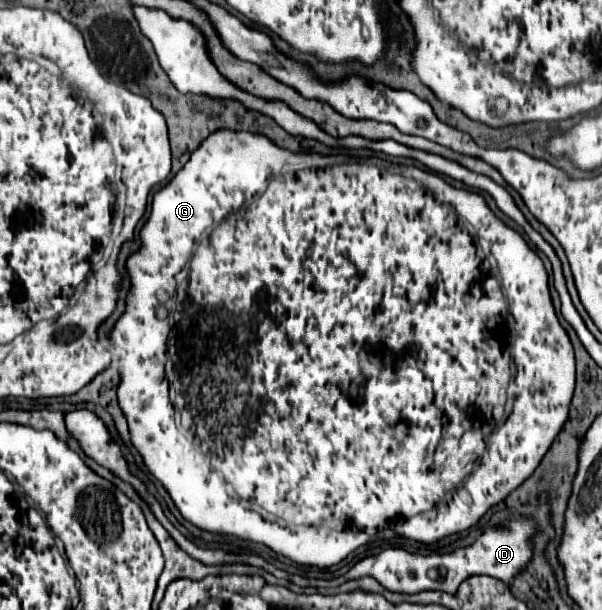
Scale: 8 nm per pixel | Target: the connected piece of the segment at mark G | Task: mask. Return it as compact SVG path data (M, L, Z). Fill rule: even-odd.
M221 128L221 130L217 130L217 132L213 132L213 134L209 134L209 136L207 136L207 138L205 138L205 140L203 140L203 142L201 142L201 146L199 146L199 148L197 148L197 150L195 150L195 152L193 152L193 154L191 154L191 158L189 158L189 160L187 160L187 164L185 164L185 166L183 166L183 168L181 168L181 170L179 170L179 172L177 172L177 174L175 174L175 176L173 176L173 178L171 178L171 182L169 182L169 184L165 184L165 186L163 186L163 188L161 188L161 190L159 190L159 192L155 192L155 194L153 194L153 204L151 204L151 214L149 214L149 218L147 218L147 222L145 222L145 226L143 226L143 228L141 228L141 246L139 246L139 248L137 248L137 250L133 250L133 254L131 254L131 256L129 256L129 260L127 260L127 262L125 262L125 270L127 270L127 274L129 274L129 280L131 280L131 286L129 286L129 292L127 292L127 298L125 298L125 312L123 312L123 314L121 314L121 318L119 318L119 320L117 320L117 322L115 322L115 326L113 326L113 328L111 328L111 332L109 332L109 340L111 340L111 342L113 342L113 346L115 346L115 348L117 348L117 352L119 352L119 360L121 360L121 374L119 374L119 376L121 376L121 380L119 380L119 386L117 386L117 400L119 400L119 406L121 406L121 410L123 410L123 414L125 414L125 418L127 418L127 420L129 420L129 434L131 434L131 442L133 442L133 446L135 446L135 448L137 448L137 452L139 452L139 454L141 454L141 458L143 458L143 464L145 464L145 466L147 466L147 470L149 470L149 472L151 472L151 474L153 474L153 476L155 476L155 478L157 478L157 480L159 480L159 482L161 482L161 484L163 484L163 488L165 488L165 490L167 490L167 492L169 492L169 496L171 496L171 500L173 500L173 502L175 502L175 506L177 506L177 510L179 510L179 512L181 512L181 516L183 516L183 518L185 518L185 520L187 520L187 522L191 522L191 524L193 524L193 526L197 526L197 528L201 528L201 530L207 530L207 532L211 532L211 534L223 534L223 536L225 536L225 534L227 534L227 536L237 536L237 538L239 538L239 540L247 540L247 542L257 542L257 544L265 544L265 546L269 546L269 548L271 548L271 550L273 550L273 552L277 552L277 554L281 554L281 556L285 556L285 558L289 558L289 560L293 560L293 562L297 562L297 564L305 564L305 566L319 566L319 568L325 568L325 566L335 566L335 564L339 564L339 562L341 562L341 560L343 560L343 558L347 558L347 556L349 556L349 554L351 554L351 552L353 552L353 550L357 550L357 548L359 548L359 546L363 546L363 544L365 544L365 534L367 534L367 536L375 536L375 534L379 534L379 532L381 532L381 530L383 530L383 528L389 528L389 538L393 538L393 536L404 536L404 537L405 537L405 538L409 538L409 540L415 540L415 542L423 542L423 544L433 544L433 542L437 542L437 540L441 540L441 538L445 538L445 536L451 536L451 534L457 534L457 532L463 532L463 530L467 530L467 528L471 528L471 526L475 526L475 524L477 524L477 522L479 522L479 520L481 520L481 518L483 518L483 514L485 514L485 512L487 512L487 510L489 510L489 508L491 508L491 506L495 506L495 504L499 504L499 502L501 502L501 500L505 500L505 498L507 498L507 496L509 496L509 494L511 494L511 492L513 492L513 490L517 490L517 488L519 488L519 486L521 486L521 484L523 484L523 482L525 482L525 480L527 480L527 478L529 478L529 476L531 476L531 474L533 474L533 472L535 472L535 468L537 468L537 466L539 466L539 462L541 462L541 460L543 460L543 456L545 456L545 454L547 454L547 450L549 450L549 446L551 446L551 444L553 444L553 440L555 440L555 436L557 436L557 434L559 434L559 430L561 430L561 428L563 428L563 424L565 424L565 422L567 422L567 418L569 418L569 404L571 404L571 398L573 398L573 390L575 390L575 352L573 352L573 344L571 344L571 340L569 340L569 336L567 336L567 332L565 332L565 330L563 330L563 326L561 326L561 324L559 324L559 320L557 320L557 314L555 314L555 308L553 308L553 300L551 300L551 292L549 292L549 276L547 276L547 270L545 270L545 266L543 266L543 260L541 260L541 258L539 258L539 256L537 256L537 254L535 254L535 252L533 252L533 250L531 250L531 248L529 248L529 244L527 244L527 242L525 242L525 238L523 238L523 236L521 236L521 234L519 234L519 232L515 232L515 230L513 230L513 228L509 228L509 226L507 226L507 224L505 224L505 222L503 222L503 220L501 220L501 218L497 218L497 216L495 216L495 212L493 212L493 210L491 210L491 208L489 208L489 206L487 206L487 202L485 202L485 198L483 198L483 196L481 196L481 194L479 194L479 192L471 192L471 190L461 190L461 188L459 188L459 190L457 190L457 188L453 188L453 186L449 186L449 184L447 184L447 182L445 182L445 180L444 180L444 179L443 179L443 178L442 178L442 177L441 177L441 176L440 176L440 177L439 177L439 176L438 176L438 175L437 175L437 174L436 174L436 173L433 173L433 172L432 172L432 173L431 173L431 172L428 172L428 171L423 171L423 170L421 170L421 169L418 169L418 168L416 168L416 167L413 167L413 166L405 166L405 167L404 167L404 168L409 168L409 171L408 171L408 175L409 175L409 176L411 176L411 178L405 178L405 176L401 176L401 174L395 174L395 172L389 172L389 170L379 170L379 168L377 168L377 166L367 166L367 164L357 164L357 162L355 162L355 164L338 164L338 155L342 155L342 156L341 156L341 157L343 157L343 154L336 154L336 155L330 155L330 156L323 156L323 155L319 155L319 154L317 154L317 153L310 153L310 152L302 152L302 151L299 151L299 152L291 152L291 150L285 150L285 148L279 148L279 146L277 146L277 144L275 144L275 142L271 142L271 140L269 140L269 138L267 138L267 136L265 136L265 134L255 134L255 132L245 132L245 130L227 130L227 128ZM479 240L489 240L489 242L491 242L491 254L493 254L493 258L495 258L495 264L497 264L497 270L493 270L493 266L491 266L491 262L489 262L489 260L487 260L487 256L485 256L485 254L483 254L483 248L481 248L481 244L479 244ZM190 259L191 259L191 284L201 284L201 264L213 264L213 290L217 290L217 294L221 294L221 298L217 298L217 310L205 310L205 306L201 306L201 294L191 294L191 302L197 302L197 306L191 306L191 320L190 320L190 317L189 317L189 315L188 315L188 313L187 313L187 312L186 312L186 311L185 311L185 310L183 310L183 309L182 309L182 308L179 308L179 309L177 309L177 310L176 310L176 311L175 311L175 312L174 312L174 314L173 314L173 316L174 316L174 319L175 319L175 321L176 321L176 322L177 322L177 328L179 328L179 324L180 324L180 325L181 325L181 328L179 328L179 330L173 330L173 340L169 340L169 346L167 346L167 334L169 334L169 324L167 324L167 322L165 322L165 320L163 320L163 318L159 318L159 316L157 316L157 312L159 312L159 310L161 310L161 308L165 308L165 304L167 304L167 300L169 300L169 298L171 298L171 296L173 296L173 292L175 292L175 274L177 274L177 272L179 272L179 270L181 270L181 268L184 268L184 266L185 266L185 265L186 265L186 264L187 264L187 263L188 263L188 262L189 262L189 261L190 261ZM166 351L167 351L167 358L169 358L169 360L171 360L171 364L173 364L173 372L177 372L177 374L185 374L185 390L189 390L189 402L187 402L187 404L189 404L189 406L187 406L187 410L183 410L183 412L181 412L181 418L177 418L177 414L179 414L179 412L177 412L177 410L175 410L175 409L174 409L174 407L173 407L173 405L172 405L172 404L171 404L171 403L170 403L170 399L169 399L169 382L168 382L168 380L167 380L167 378L166 378L166 376L165 376L165 364L166 364L166 361L167 361L167 359L166 359ZM511 360L513 360L513 363L514 363L514 364L517 364L517 384L516 384L516 380L515 380L515 373L516 373L516 372L514 372L514 373L512 373L512 376L511 376ZM512 382L513 382L513 384L516 384L516 386L517 386L517 388L519 388L519 396L517 396L517 398L515 398L515 406L513 406L513 414L509 414L509 416L507 416L507 418L505 418L505 416L503 416L503 414L505 414L505 402L507 402L507 386L509 386L509 384L510 384L510 383L512 383ZM405 520L409 520L409 524L405 524L405 526L403 526L403 528L401 528L401 530L397 530L397 526L395 526L395 524L399 524L399 522L405 522ZM320 526L325 526L325 528L329 528L329 530L332 530L332 531L331 531L331 532L328 532L328 533L325 533L325 534L322 534L322 529L321 529L321 530L320 530Z

